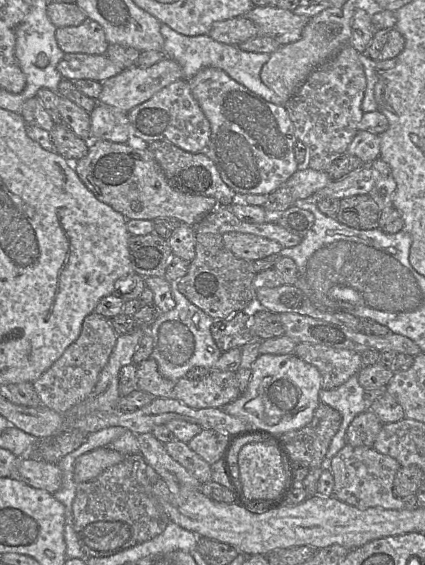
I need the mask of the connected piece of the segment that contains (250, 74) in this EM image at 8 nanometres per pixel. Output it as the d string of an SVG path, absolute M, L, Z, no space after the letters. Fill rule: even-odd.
M161 23L160 32L164 37L163 51L167 57L175 60L182 68L183 78L190 80L201 69L215 67L226 72L232 79L242 84L252 92L261 96L266 101L275 105L283 105L285 102L269 87L260 77L263 65L269 60L269 53L255 53L242 50L238 45L228 45L218 42L207 34L187 36L173 30L170 26Z

